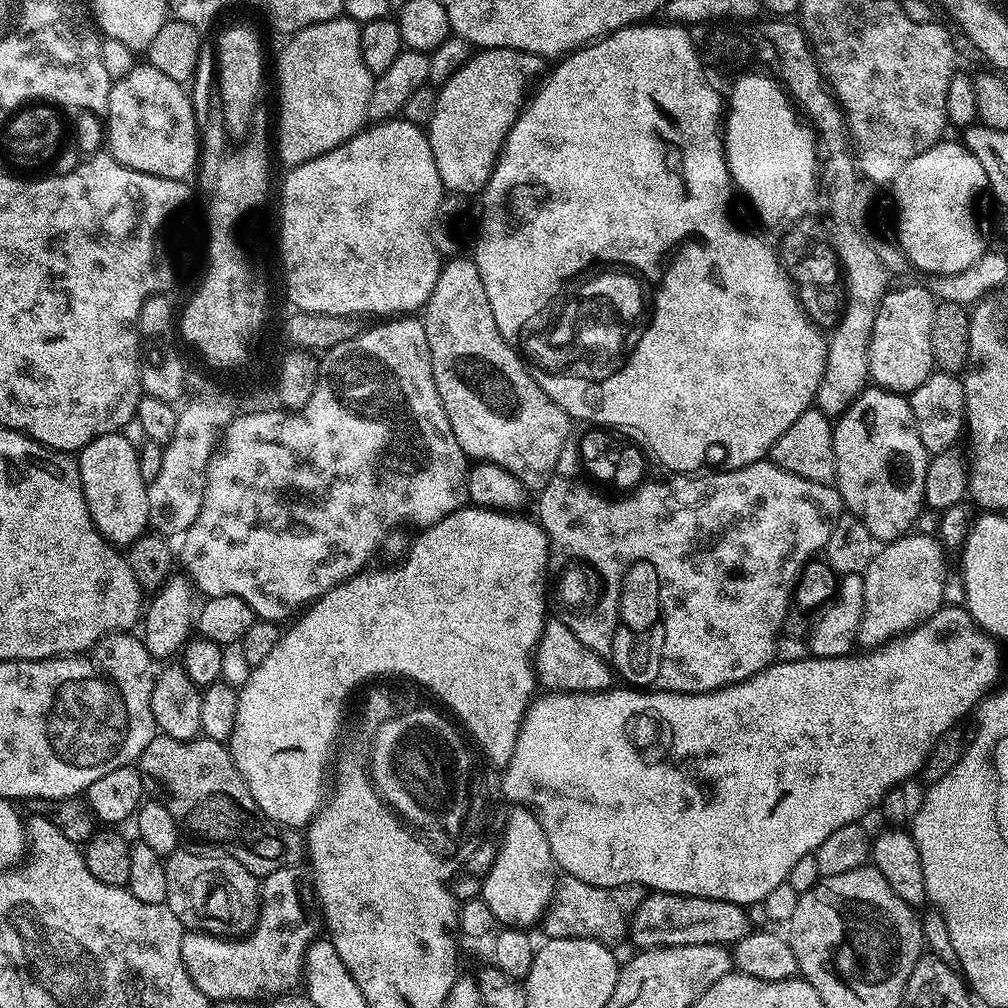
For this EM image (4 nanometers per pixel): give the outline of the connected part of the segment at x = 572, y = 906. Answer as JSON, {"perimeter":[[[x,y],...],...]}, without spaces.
{"perimeter":[[[564,874],[557,879],[552,903],[542,917],[542,929],[548,940],[597,940],[612,946],[615,940],[629,935],[632,916],[642,906],[645,895],[645,889],[639,884],[599,888],[590,886],[590,882],[582,882],[582,878]]]}

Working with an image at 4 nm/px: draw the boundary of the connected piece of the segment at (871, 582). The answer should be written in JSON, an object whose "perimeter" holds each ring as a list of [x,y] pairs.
{"perimeter":[[[916,535],[887,541],[862,573],[864,617],[856,631],[856,640],[864,643],[865,649],[871,650],[895,636],[911,632],[939,612],[945,603],[944,579],[948,576],[948,564],[944,561],[945,545],[935,535]]]}

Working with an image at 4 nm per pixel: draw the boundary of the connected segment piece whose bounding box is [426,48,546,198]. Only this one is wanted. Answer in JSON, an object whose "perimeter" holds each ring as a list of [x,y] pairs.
{"perimeter":[[[486,48],[473,54],[454,78],[439,85],[434,118],[426,125],[426,135],[438,166],[438,178],[442,178],[449,193],[464,198],[483,193],[504,149],[504,139],[525,107],[532,79],[543,73],[544,67],[545,61],[529,52]]]}

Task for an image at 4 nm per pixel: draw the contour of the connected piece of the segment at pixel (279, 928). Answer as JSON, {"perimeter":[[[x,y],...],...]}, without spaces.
{"perimeter":[[[295,867],[279,868],[274,870],[266,877],[263,877],[260,884],[260,915],[256,918],[256,926],[252,931],[243,938],[221,938],[213,936],[203,930],[188,930],[185,931],[182,938],[182,962],[188,971],[188,977],[194,982],[194,986],[198,986],[198,990],[202,990],[202,994],[206,994],[209,1002],[219,1002],[222,1000],[250,1000],[253,1002],[259,1001],[259,996],[269,997],[273,994],[287,993],[289,990],[295,989],[301,983],[302,973],[304,970],[304,955],[308,949],[308,945],[312,943],[317,935],[316,924],[312,921],[312,912],[314,916],[314,896],[310,891],[309,885],[300,881],[300,876],[296,873]]]}

